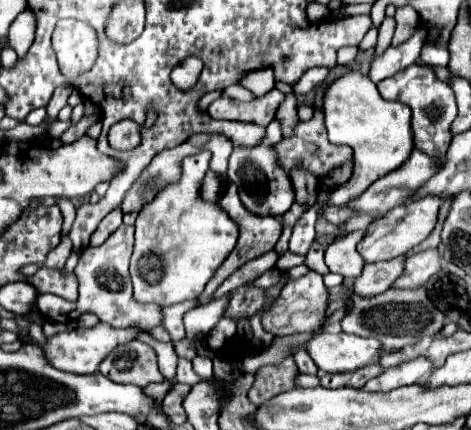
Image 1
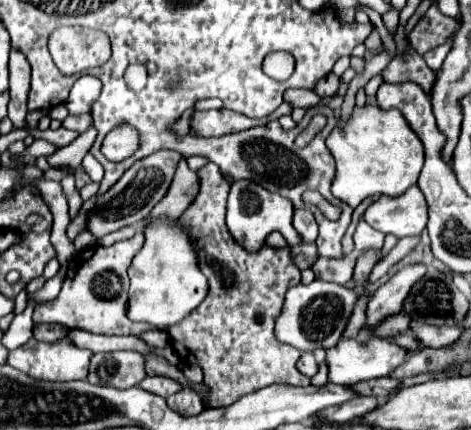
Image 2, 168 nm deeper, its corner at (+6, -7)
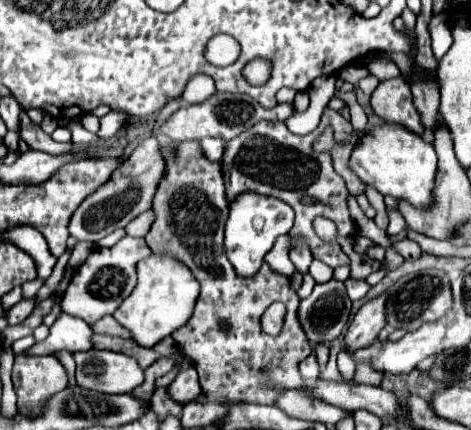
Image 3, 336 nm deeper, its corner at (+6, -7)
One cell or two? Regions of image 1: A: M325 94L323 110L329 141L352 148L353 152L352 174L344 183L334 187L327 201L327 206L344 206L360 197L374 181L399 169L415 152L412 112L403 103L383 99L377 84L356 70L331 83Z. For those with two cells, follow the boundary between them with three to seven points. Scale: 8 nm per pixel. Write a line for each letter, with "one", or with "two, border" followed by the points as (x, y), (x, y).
A: one

